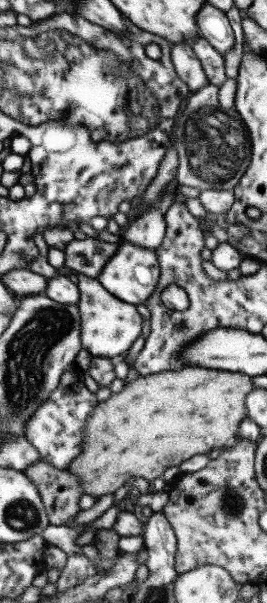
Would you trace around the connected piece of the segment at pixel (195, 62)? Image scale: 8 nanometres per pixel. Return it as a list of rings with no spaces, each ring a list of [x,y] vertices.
[[[185,40],[171,45],[171,61],[177,75],[188,85],[192,92],[209,84],[201,60],[193,51],[190,41]]]

